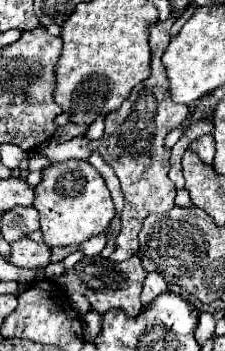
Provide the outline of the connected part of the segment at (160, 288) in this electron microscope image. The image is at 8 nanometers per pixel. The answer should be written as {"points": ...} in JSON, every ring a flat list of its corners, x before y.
{"points":[[149,272,147,278,145,278,145,284,143,284,143,294,141,294,141,302,143,306,149,306,159,294,167,292,167,282,161,278,161,274,157,272]]}

